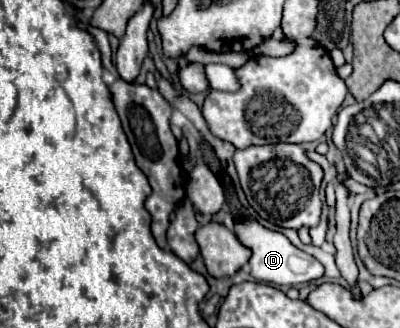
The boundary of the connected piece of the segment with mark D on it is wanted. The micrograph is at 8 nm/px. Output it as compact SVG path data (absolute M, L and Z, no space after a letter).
M256 221L236 223L234 233L240 239L240 243L252 251L252 257L250 257L248 265L250 265L250 275L258 281L272 283L272 285L298 287L298 285L316 281L324 275L322 263L318 263L312 255L308 255L308 253L300 251L298 247L294 247L282 233L274 233L266 227L262 227L260 223L256 223Z

